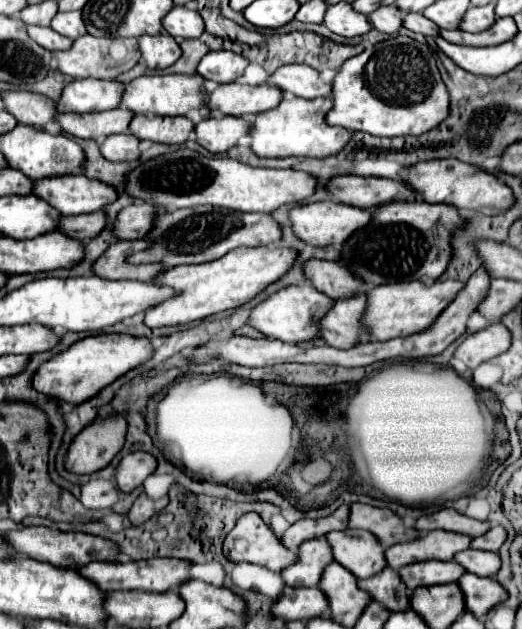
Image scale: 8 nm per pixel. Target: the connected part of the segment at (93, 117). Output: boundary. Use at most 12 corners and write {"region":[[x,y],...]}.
{"region":[[60,113],[62,133],[104,139],[126,133],[132,113]]}

